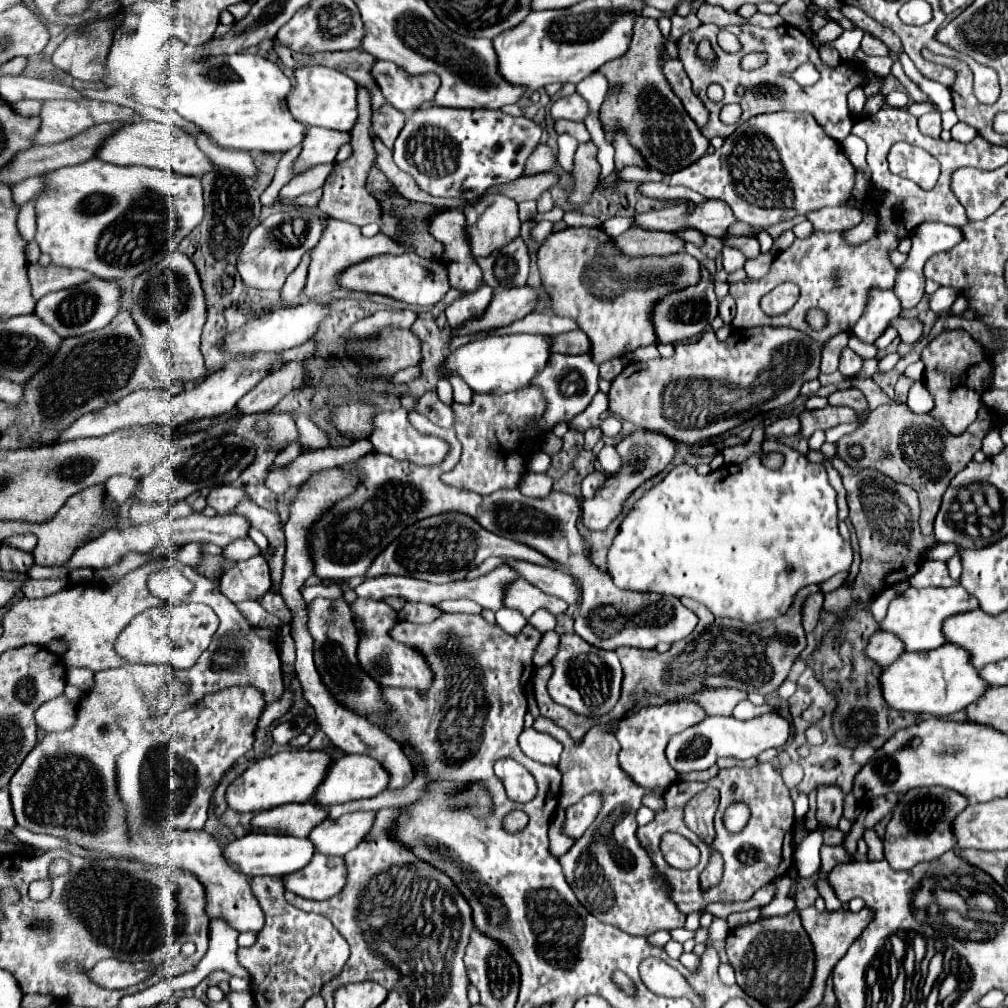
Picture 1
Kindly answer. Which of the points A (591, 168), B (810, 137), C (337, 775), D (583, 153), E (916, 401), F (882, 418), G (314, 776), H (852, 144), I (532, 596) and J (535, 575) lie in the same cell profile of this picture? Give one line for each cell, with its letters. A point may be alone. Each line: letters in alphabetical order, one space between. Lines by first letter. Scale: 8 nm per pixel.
A D
B
C
E
F
G
H
I
J

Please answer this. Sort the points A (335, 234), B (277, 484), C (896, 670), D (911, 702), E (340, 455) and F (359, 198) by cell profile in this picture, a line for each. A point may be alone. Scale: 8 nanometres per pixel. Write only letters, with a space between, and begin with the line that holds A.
A
B E
C D
F

